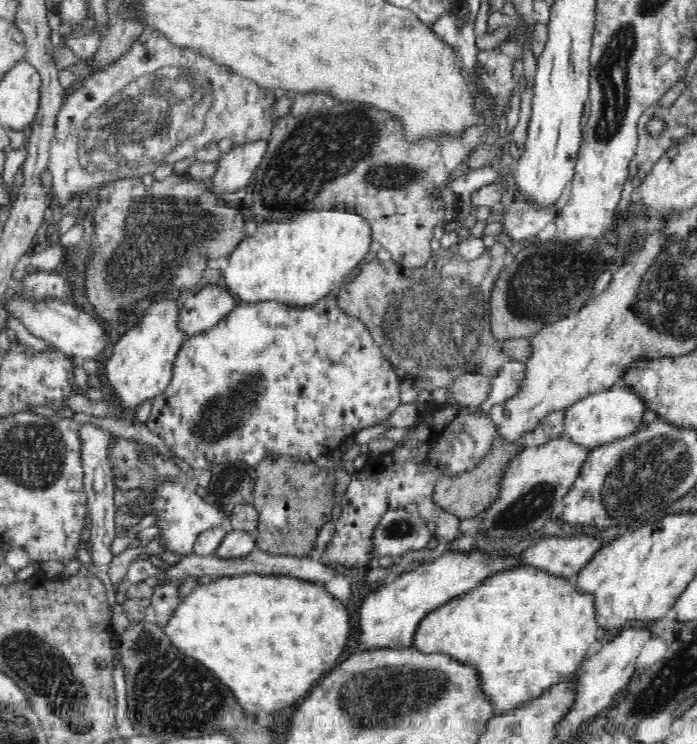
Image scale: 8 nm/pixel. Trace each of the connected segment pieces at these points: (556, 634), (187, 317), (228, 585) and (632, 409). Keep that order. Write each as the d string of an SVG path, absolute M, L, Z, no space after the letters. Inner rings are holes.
M526 565L520 568L506 570L504 573L496 574L496 576L486 578L481 585L478 585L474 590L466 592L452 598L448 604L440 606L434 610L433 613L428 614L424 620L418 626L417 634L415 637L414 646L417 650L424 652L425 654L434 654L434 652L440 652L460 660L461 662L469 663L470 666L474 666L479 669L484 682L485 692L490 701L493 702L495 707L495 716L506 714L506 711L514 710L521 702L536 698L538 695L542 695L550 688L558 683L562 678L562 675L575 673L580 664L584 662L588 649L594 642L596 642L596 630L598 630L598 621L596 618L596 594L590 593L590 591L582 591L578 589L576 582L570 577L564 577L557 575L549 570L542 570L537 566Z
M218 282L207 284L194 294L184 296L180 326L188 336L198 335L218 324L240 304L228 287L222 288Z
M242 573L198 584L178 604L174 616L163 625L166 635L179 651L206 664L206 668L210 668L234 691L237 700L247 713L253 715L254 721L264 727L272 724L270 713L290 708L296 702L302 703L312 686L340 664L354 630L350 610L328 592L324 583L301 579L292 573Z
M618 382L605 391L592 393L566 409L566 428L573 442L596 448L634 434L644 422L648 403L626 383Z

